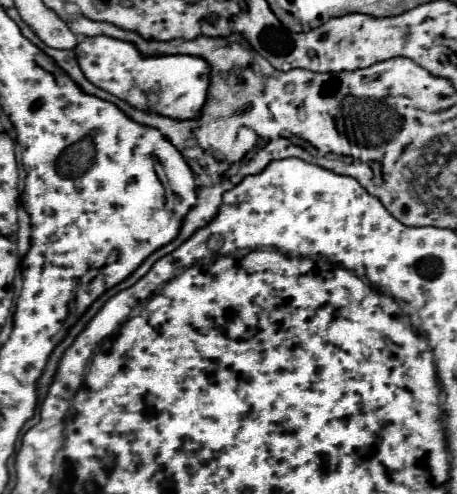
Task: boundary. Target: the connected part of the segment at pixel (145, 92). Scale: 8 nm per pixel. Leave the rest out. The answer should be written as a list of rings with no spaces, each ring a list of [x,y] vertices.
[[[84,37],[76,45],[76,57],[86,79],[124,99],[136,109],[154,111],[174,119],[192,119],[200,115],[200,109],[206,101],[208,89],[208,63],[200,57],[190,55],[168,55],[168,57],[140,57],[136,47],[126,41],[112,37]]]

